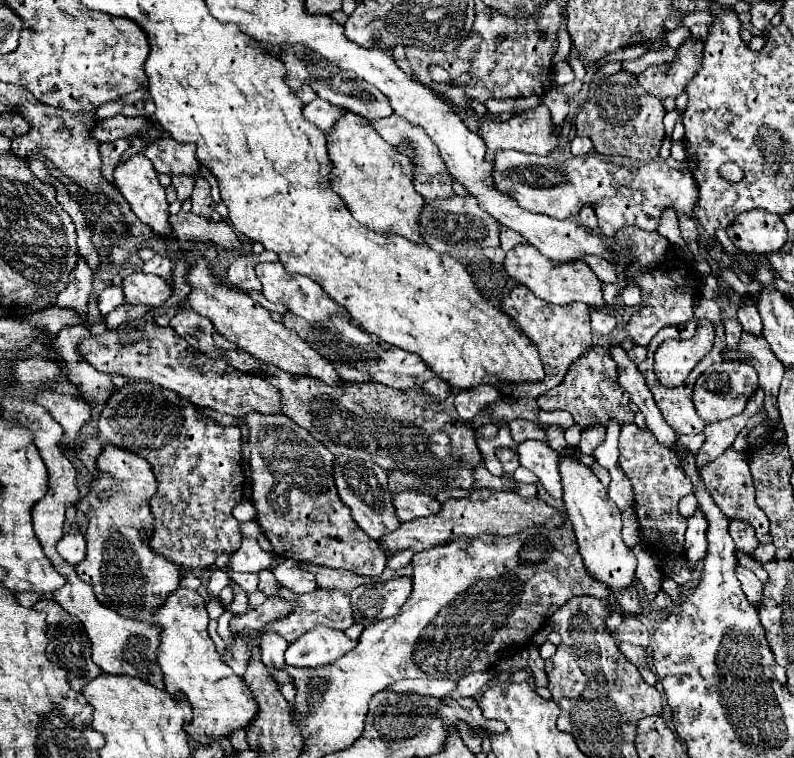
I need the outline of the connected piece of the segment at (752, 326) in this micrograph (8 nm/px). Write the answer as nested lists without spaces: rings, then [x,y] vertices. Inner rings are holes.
[[[744,304],[738,308],[738,322],[752,336],[762,336],[762,320],[754,304]]]

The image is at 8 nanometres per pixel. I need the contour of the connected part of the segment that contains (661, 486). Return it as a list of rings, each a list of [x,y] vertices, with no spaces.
[[[626,424],[620,430],[618,462],[634,488],[634,510],[640,522],[640,530],[648,536],[656,534],[658,540],[660,538],[664,540],[654,546],[660,558],[688,566],[684,558],[686,520],[678,512],[678,500],[684,498],[688,492],[692,492],[692,486],[686,474],[682,474],[682,462],[678,462],[674,450],[666,450],[664,446],[658,446],[658,440],[650,436],[648,430],[640,430],[636,424]]]

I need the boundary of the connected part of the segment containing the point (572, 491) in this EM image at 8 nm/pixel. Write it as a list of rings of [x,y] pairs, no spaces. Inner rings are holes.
[[[562,456],[562,486],[564,486],[564,506],[572,530],[578,542],[578,554],[582,556],[586,572],[602,582],[614,596],[616,604],[624,614],[638,616],[642,612],[642,604],[636,590],[636,558],[632,550],[622,540],[622,520],[618,506],[610,500],[606,488],[592,474],[592,470],[570,456]]]

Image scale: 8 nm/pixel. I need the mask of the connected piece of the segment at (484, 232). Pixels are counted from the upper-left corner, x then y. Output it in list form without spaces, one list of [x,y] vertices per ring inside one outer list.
[[[468,194],[468,196],[450,196],[442,200],[426,200],[424,210],[420,212],[420,232],[426,244],[438,252],[438,254],[450,254],[456,256],[462,250],[470,248],[496,248],[500,244],[500,224],[486,212],[480,210],[478,200]]]

